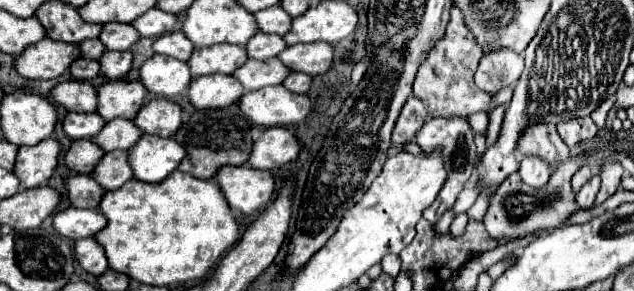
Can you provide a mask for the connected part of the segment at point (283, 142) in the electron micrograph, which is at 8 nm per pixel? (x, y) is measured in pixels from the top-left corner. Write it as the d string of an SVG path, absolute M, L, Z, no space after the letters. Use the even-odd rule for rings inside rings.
M273 126L265 130L259 140L255 140L247 164L251 168L271 170L295 160L297 152L299 152L297 138L289 130L281 126Z

